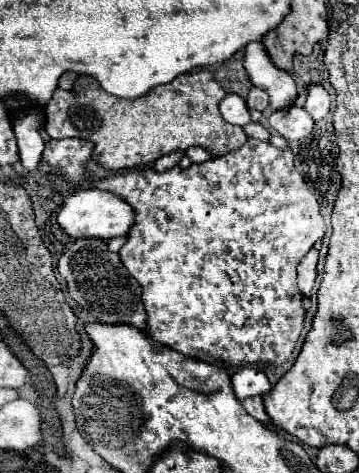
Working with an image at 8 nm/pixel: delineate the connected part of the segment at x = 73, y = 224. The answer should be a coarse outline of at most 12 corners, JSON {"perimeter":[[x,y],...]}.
{"perimeter":[[79,190],[59,210],[69,238],[127,236],[135,210],[107,190]]}

